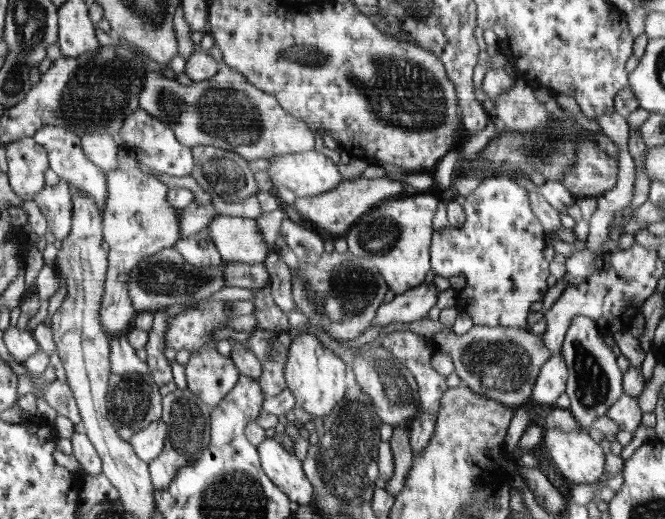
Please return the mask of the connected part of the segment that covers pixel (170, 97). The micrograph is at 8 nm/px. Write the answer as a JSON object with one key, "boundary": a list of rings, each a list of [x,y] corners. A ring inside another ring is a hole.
{"boundary":[[[220,64],[218,74],[204,82],[180,84],[177,79],[167,79],[162,72],[150,72],[145,78],[144,90],[140,98],[141,108],[156,119],[166,123],[174,136],[184,146],[193,149],[198,146],[216,147],[234,152],[248,162],[319,150],[317,134],[313,129],[293,114],[281,107],[277,97],[270,95],[257,85],[250,84],[236,68]]]}

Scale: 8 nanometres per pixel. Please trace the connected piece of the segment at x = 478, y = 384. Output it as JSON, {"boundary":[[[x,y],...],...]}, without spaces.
{"boundary":[[[473,325],[462,335],[456,334],[452,328],[450,332],[435,333],[426,338],[425,344],[432,351],[432,356],[438,352],[450,355],[456,374],[467,388],[512,407],[531,402],[541,368],[550,360],[550,353],[542,343],[542,338],[542,334],[534,335],[532,329]]]}

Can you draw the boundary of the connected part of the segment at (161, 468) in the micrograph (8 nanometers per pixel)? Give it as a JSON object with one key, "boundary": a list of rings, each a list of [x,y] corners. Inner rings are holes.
{"boundary":[[[188,388],[170,392],[162,398],[161,402],[163,405],[162,420],[168,426],[168,438],[165,440],[164,450],[149,464],[150,477],[153,488],[156,490],[167,488],[180,468],[201,456],[202,451],[210,442],[211,415],[215,410],[202,402]]]}

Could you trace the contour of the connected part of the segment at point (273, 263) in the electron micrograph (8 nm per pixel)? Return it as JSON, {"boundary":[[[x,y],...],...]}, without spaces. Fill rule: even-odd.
{"boundary":[[[270,252],[265,258],[264,265],[272,278],[270,284],[272,298],[282,312],[290,312],[296,308],[292,300],[291,273],[288,265],[277,252]]]}

